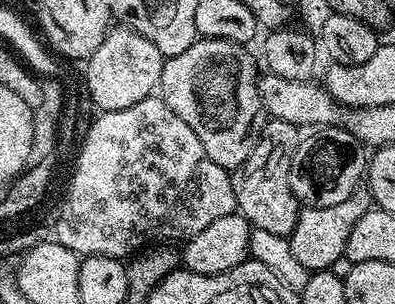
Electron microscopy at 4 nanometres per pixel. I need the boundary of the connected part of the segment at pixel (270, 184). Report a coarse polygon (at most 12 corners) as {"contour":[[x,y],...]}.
{"contour":[[273,118],[233,172],[251,228],[289,237],[300,127]]}

